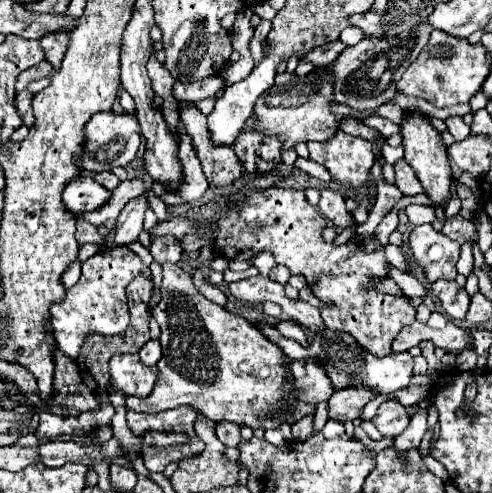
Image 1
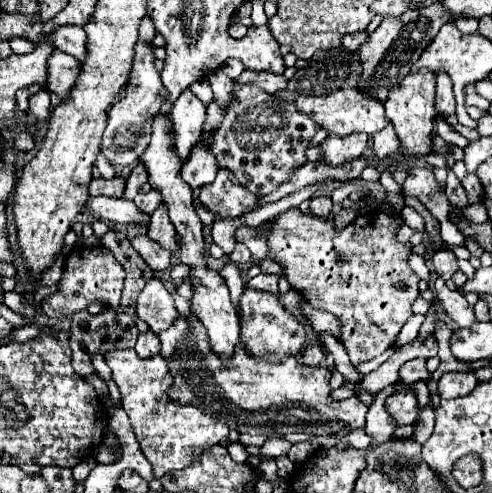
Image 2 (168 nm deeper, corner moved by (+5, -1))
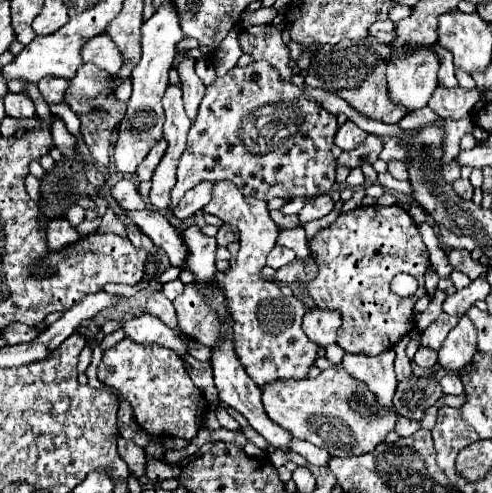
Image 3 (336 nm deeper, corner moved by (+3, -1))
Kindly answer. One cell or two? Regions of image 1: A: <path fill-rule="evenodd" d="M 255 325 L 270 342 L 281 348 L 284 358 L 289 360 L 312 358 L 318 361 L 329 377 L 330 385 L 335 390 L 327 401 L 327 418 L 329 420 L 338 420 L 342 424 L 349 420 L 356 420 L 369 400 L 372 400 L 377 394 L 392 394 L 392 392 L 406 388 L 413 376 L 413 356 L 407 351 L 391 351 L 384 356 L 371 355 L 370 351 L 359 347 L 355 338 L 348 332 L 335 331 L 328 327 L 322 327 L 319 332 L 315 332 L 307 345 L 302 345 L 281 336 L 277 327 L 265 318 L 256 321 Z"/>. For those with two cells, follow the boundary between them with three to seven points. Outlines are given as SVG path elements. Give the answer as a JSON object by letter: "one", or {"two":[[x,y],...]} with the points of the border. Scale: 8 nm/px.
{"A":{"two":[[335,391],[349,387],[352,384],[362,383],[376,394]]}}

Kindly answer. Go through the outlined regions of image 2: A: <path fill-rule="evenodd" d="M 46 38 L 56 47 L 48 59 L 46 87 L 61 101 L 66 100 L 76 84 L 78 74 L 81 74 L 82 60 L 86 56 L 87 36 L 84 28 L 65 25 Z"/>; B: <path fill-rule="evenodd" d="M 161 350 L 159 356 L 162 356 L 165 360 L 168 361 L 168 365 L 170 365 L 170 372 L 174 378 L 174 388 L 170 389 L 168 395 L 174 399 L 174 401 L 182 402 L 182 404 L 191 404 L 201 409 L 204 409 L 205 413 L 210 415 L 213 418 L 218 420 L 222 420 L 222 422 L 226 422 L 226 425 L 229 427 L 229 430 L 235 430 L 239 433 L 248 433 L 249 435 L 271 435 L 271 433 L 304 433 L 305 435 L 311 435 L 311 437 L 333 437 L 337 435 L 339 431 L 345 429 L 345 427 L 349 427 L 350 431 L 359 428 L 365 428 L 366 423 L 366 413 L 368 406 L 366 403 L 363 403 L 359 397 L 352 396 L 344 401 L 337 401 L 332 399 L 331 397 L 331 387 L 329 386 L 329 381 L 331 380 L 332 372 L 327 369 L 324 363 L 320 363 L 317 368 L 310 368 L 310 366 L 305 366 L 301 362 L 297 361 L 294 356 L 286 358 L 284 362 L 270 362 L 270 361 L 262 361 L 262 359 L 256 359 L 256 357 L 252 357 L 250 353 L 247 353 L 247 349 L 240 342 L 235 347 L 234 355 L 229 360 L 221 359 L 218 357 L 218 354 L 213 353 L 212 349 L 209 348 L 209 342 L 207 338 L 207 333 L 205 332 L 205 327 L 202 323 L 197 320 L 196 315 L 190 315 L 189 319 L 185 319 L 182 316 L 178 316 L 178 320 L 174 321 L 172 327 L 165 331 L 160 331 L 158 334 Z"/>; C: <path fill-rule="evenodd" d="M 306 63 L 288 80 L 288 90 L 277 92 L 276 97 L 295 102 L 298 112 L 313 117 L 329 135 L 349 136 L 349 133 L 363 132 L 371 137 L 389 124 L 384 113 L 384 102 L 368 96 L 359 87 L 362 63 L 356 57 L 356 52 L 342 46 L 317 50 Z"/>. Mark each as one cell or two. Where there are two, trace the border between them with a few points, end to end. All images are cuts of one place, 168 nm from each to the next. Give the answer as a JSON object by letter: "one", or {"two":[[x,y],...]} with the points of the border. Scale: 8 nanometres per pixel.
{"A":{"two":[[56,49],[58,48],[81,61]]},"B":"one","C":"one"}

